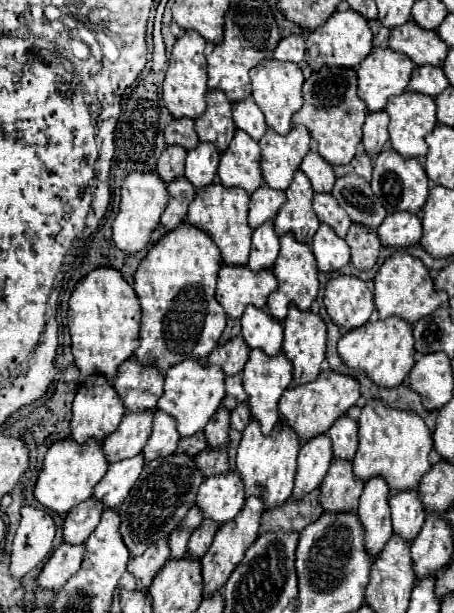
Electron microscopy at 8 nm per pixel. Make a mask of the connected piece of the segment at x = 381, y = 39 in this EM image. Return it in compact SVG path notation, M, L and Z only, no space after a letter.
M370 21L368 27L372 29L372 35L374 35L374 39L372 39L374 47L386 49L386 47L388 47L388 33L390 33L390 31L388 31L386 27L382 27L380 23L376 23L376 21Z

